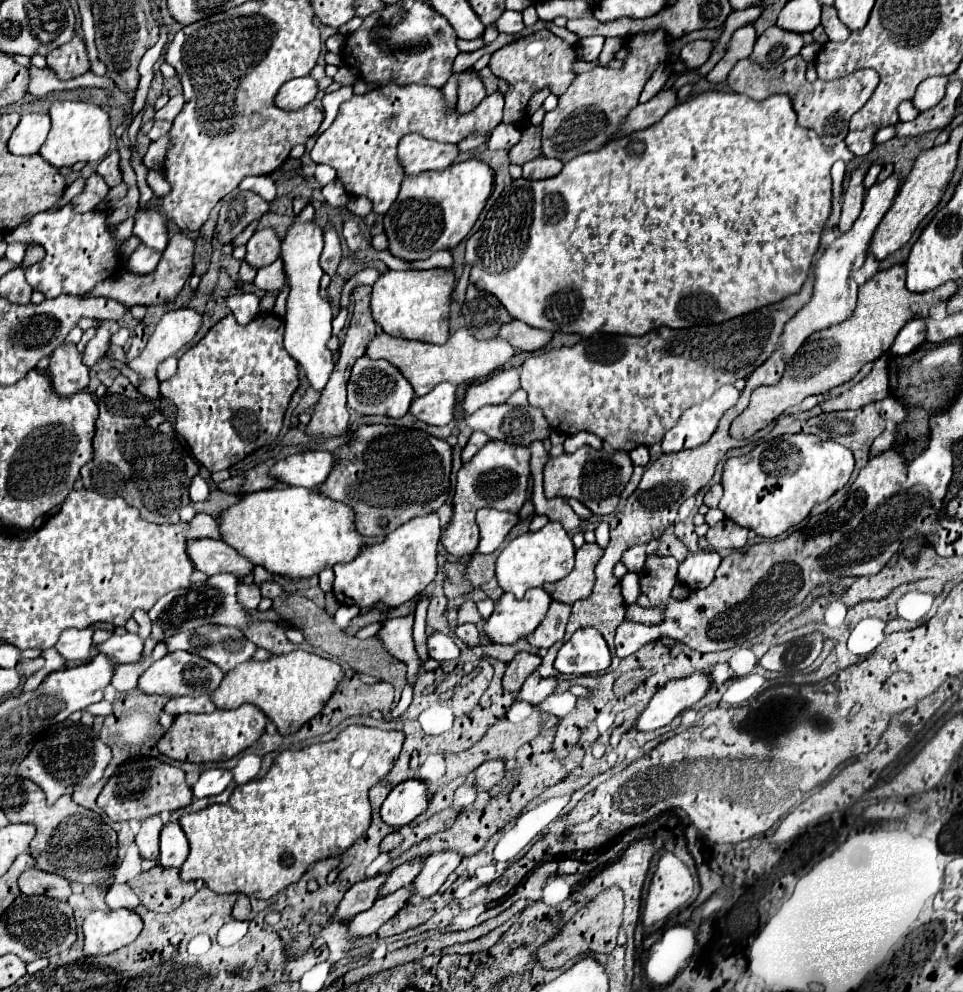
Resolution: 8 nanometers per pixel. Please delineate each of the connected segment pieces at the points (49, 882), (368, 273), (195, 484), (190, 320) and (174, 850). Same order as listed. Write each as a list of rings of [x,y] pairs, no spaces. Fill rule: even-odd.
[[[32,867],[20,875],[18,887],[24,895],[48,895],[48,897],[54,897],[60,901],[66,901],[72,893],[70,883],[64,877],[40,871],[36,867]]]
[[[366,267],[364,271],[360,271],[360,273],[356,273],[356,277],[352,277],[350,281],[348,281],[348,289],[352,289],[354,285],[358,285],[358,283],[364,283],[364,285],[372,285],[376,279],[378,279],[378,269],[372,269],[372,267]]]
[[[198,475],[198,477],[192,481],[192,485],[190,485],[190,499],[192,499],[194,503],[196,503],[196,501],[206,501],[208,495],[210,495],[208,483]]]
[[[174,309],[174,311],[168,311],[168,313],[160,319],[160,323],[156,325],[154,333],[150,335],[148,345],[146,345],[146,349],[142,351],[142,355],[138,355],[136,359],[132,359],[132,361],[128,363],[128,367],[130,367],[134,373],[140,375],[138,391],[144,393],[144,397],[160,399],[160,391],[158,391],[158,383],[160,383],[160,381],[158,381],[158,377],[156,377],[156,367],[158,367],[164,359],[168,359],[170,355],[174,355],[178,349],[182,349],[182,347],[196,335],[196,331],[198,331],[198,327],[200,327],[200,321],[202,321],[202,317],[200,317],[196,311],[192,311],[192,309]]]
[[[166,823],[160,833],[160,865],[170,869],[182,867],[188,857],[188,839],[178,823]]]

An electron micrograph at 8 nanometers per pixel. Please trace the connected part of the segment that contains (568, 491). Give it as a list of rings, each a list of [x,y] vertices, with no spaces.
[[[582,447],[576,453],[562,453],[560,457],[548,459],[544,467],[544,493],[546,497],[574,497],[592,513],[610,515],[618,505],[618,495],[630,481],[632,467],[628,453],[618,451],[610,455],[604,449],[596,451],[592,447]]]

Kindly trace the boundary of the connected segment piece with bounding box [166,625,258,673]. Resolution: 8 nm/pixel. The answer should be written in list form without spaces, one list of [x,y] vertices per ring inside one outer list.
[[[202,625],[196,629],[188,629],[176,633],[166,639],[168,651],[188,651],[196,653],[214,665],[218,665],[224,673],[232,671],[236,665],[250,661],[256,653],[256,645],[244,637],[240,629],[232,629],[226,625]]]

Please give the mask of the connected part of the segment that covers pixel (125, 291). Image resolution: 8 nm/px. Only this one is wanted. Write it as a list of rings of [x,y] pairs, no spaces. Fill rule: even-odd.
[[[174,233],[170,237],[170,243],[166,247],[166,251],[162,253],[162,259],[156,267],[154,273],[150,275],[132,275],[132,273],[120,273],[114,279],[102,281],[100,285],[96,285],[96,289],[88,295],[104,295],[110,299],[116,299],[128,307],[132,305],[156,305],[156,303],[166,303],[172,301],[180,289],[184,287],[184,283],[188,281],[188,277],[194,271],[194,241],[186,235],[186,233]]]

